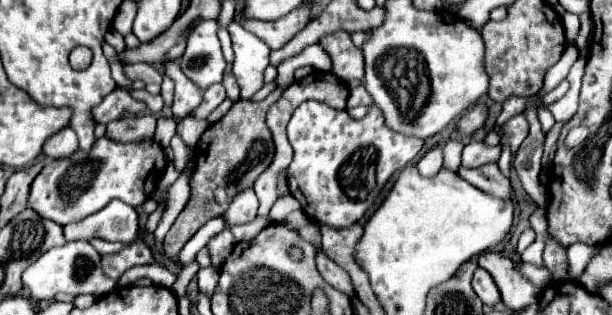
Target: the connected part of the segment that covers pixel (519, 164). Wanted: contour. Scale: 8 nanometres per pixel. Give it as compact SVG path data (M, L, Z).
M527 104L523 110L527 122L529 122L529 134L523 140L523 144L517 150L517 156L513 156L513 168L517 170L517 176L525 188L525 192L539 204L547 206L547 190L539 186L539 172L541 172L541 154L543 154L543 142L545 132L541 130L541 124L537 120L535 104Z

